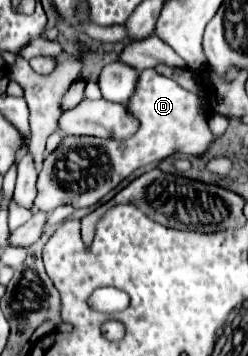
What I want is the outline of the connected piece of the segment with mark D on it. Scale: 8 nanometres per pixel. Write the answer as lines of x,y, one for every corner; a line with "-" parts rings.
143,70
139,74
135,92
127,102
127,110
139,120
139,128
131,138
115,140
95,136
65,136
63,142
45,156
37,178
37,198
33,202
39,210
51,212
61,204
69,204
73,208
95,206
133,170
157,164
175,152
193,156
203,154
205,148
215,140
207,128
207,116
199,110
197,96
181,88
177,82
163,78
155,70

